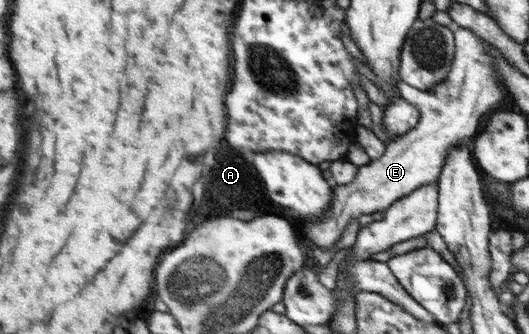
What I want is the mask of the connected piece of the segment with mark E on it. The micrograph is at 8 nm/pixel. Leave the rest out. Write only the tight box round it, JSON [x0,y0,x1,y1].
[301,27,506,253]

